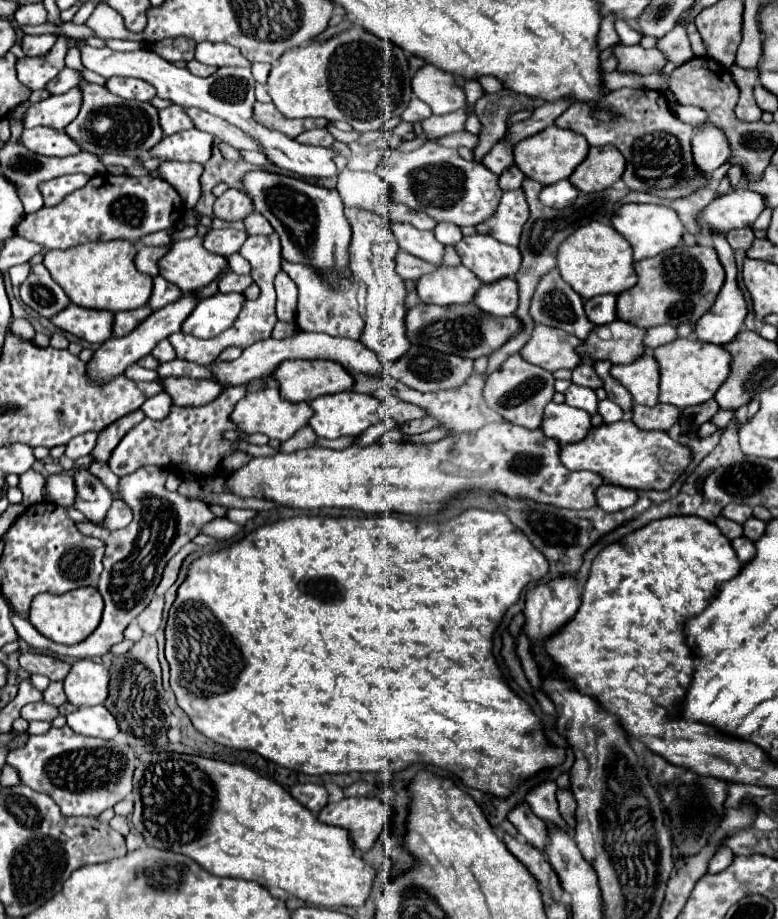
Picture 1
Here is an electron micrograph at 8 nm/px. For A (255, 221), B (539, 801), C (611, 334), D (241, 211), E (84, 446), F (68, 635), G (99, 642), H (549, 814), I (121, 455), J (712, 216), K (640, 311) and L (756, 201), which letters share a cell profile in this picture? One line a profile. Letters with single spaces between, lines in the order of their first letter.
A
B H
C
D
E
F
G
I
J L
K

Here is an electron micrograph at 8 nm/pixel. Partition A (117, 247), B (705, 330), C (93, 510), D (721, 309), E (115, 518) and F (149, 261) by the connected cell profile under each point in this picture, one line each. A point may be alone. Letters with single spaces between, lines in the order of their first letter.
A
B D
C
E
F

